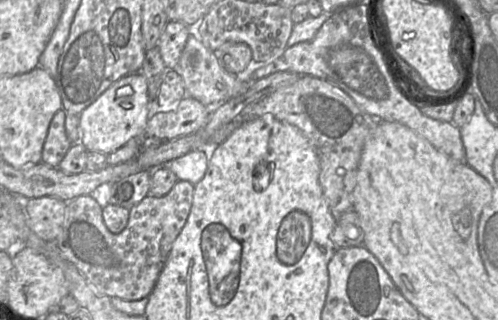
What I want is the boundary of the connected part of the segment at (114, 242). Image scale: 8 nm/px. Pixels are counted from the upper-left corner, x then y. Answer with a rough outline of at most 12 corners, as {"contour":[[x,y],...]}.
{"contour":[[194,188],[147,195],[118,234],[91,195],[54,245],[99,293],[149,297]]}

